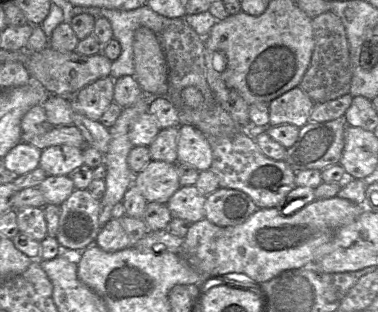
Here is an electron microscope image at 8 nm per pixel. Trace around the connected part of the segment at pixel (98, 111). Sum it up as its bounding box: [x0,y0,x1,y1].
[75,76,114,121]

